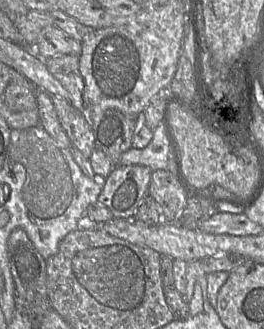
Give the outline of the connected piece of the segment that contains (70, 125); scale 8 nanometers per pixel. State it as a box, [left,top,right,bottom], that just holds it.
[51,95,96,159]

